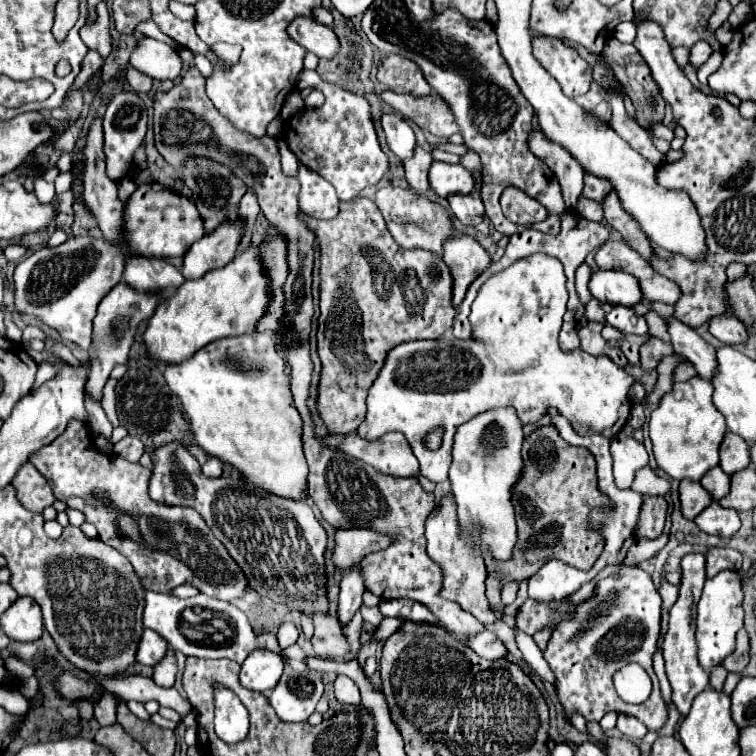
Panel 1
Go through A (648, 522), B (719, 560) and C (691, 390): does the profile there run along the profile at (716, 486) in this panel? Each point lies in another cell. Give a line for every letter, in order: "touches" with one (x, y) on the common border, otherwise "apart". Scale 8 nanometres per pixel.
A: apart
B: apart
C: touches (707, 471)

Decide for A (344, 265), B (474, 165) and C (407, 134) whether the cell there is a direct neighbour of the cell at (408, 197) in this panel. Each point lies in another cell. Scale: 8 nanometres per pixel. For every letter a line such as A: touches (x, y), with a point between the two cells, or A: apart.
A: touches (395, 239)
B: apart
C: apart

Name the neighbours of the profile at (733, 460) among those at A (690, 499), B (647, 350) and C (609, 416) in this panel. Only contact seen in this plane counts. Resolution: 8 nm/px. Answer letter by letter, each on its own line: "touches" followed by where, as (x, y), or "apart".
A: apart
B: apart
C: apart

